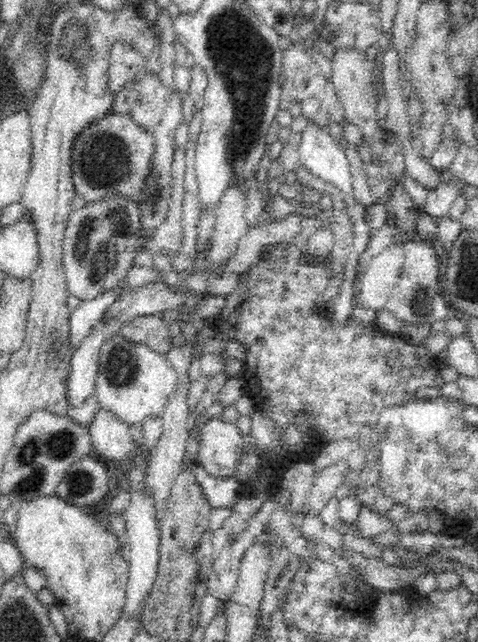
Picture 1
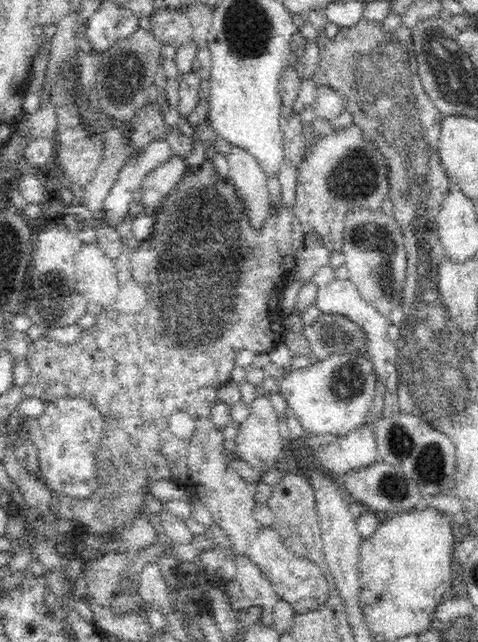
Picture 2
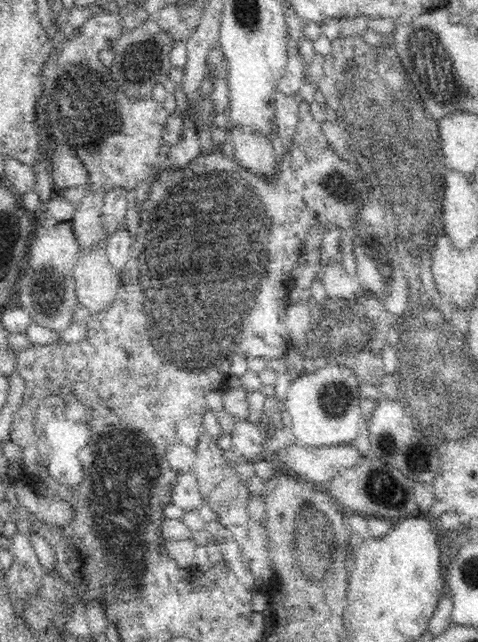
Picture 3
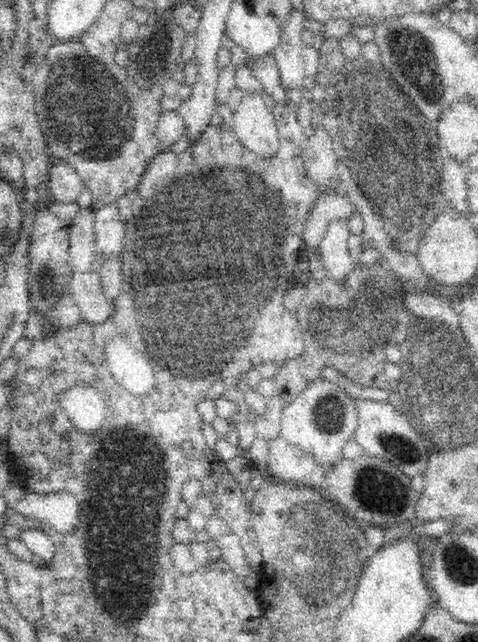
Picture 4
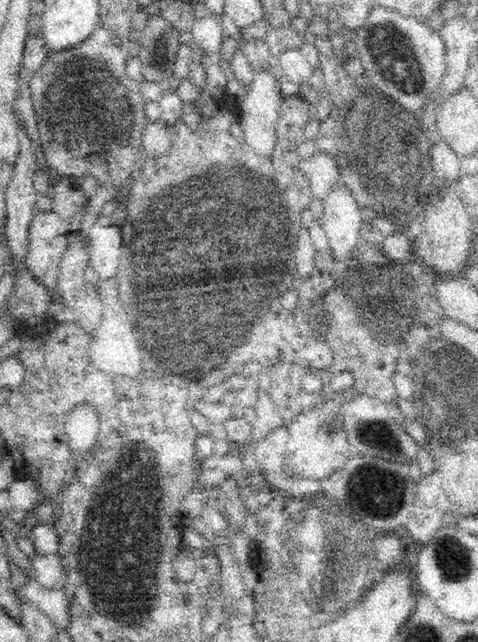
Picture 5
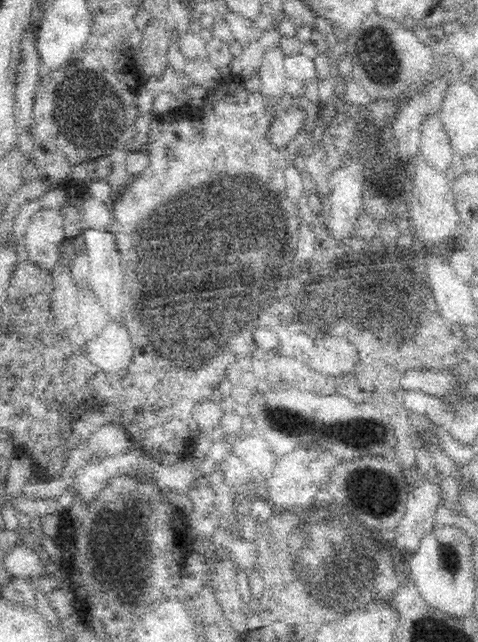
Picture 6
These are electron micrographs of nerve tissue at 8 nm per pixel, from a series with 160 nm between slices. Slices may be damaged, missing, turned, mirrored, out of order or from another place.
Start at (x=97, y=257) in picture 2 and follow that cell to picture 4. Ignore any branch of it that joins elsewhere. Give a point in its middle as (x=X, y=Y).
(x=87, y=288)

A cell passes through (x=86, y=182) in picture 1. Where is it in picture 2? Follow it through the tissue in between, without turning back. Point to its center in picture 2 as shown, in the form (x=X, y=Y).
(x=213, y=282)

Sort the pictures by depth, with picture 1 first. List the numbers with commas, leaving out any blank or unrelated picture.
1, 2, 3, 4, 5, 6

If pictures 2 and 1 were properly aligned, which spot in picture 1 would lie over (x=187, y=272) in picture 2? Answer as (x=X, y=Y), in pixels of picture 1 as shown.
(x=290, y=272)

